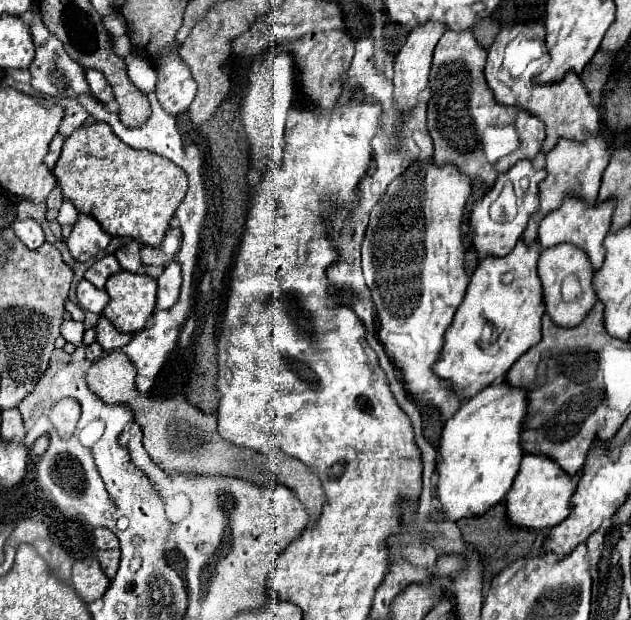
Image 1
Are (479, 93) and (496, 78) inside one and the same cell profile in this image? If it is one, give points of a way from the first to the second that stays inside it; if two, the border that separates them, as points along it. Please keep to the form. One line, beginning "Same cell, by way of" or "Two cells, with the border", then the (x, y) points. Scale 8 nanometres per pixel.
Two cells, with the border (488, 51), (484, 75), (489, 88), (494, 94), (495, 100), (502, 105), (524, 108), (527, 112), (541, 118), (546, 126), (546, 138), (543, 144)

